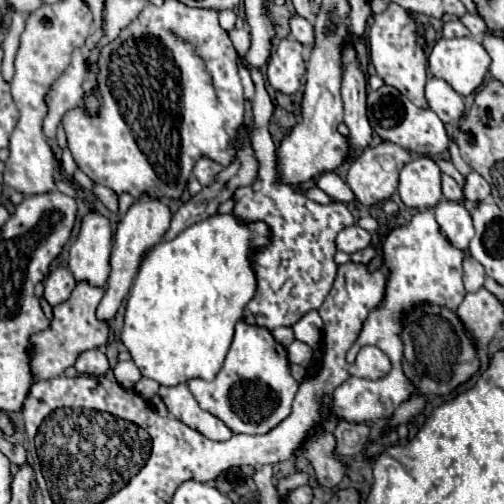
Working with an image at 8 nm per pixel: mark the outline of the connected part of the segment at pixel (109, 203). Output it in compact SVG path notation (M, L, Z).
M94 184L92 192L96 194L96 198L98 198L108 210L118 212L118 196L116 196L110 188L106 188L106 186L102 186L102 184Z

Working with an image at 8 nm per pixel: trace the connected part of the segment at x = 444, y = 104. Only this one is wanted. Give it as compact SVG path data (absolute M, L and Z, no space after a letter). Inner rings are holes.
M430 78L426 82L426 100L444 124L456 122L464 114L464 98L454 92L444 80Z

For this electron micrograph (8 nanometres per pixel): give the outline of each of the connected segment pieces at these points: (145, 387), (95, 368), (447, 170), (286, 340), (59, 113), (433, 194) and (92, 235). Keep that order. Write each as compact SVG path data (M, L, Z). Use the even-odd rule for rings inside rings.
M142 378L138 384L136 384L136 388L134 388L134 392L136 394L140 394L144 400L152 400L152 396L158 392L158 384L156 382L152 382L152 380L148 380L148 378Z
M86 350L78 356L74 368L78 370L78 374L90 374L90 376L102 376L110 370L108 360L104 356L104 352L100 350Z
M438 160L438 164L440 164L440 168L442 168L442 172L444 174L448 174L448 176L452 176L456 182L463 188L464 185L464 177L460 176L460 172L454 168L454 164L452 162L448 162L448 160Z
M276 328L276 330L272 330L272 336L274 336L282 346L290 346L290 344L294 342L292 328Z
M76 48L76 52L72 52L72 60L68 68L64 70L64 76L60 76L60 80L56 80L52 88L48 88L48 112L42 124L44 134L48 138L56 136L56 128L62 122L64 114L80 104L84 96L84 88L82 88L84 76L86 76L84 52Z
M416 156L400 172L400 198L406 206L416 210L430 210L442 198L440 168L430 156Z
M90 212L80 226L76 242L70 246L68 268L76 282L88 282L90 286L104 286L110 272L110 244L112 228L108 218Z

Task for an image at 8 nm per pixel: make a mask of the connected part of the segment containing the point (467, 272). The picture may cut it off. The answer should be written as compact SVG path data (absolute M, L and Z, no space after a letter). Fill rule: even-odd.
M472 256L464 258L464 286L466 292L476 292L484 284L484 268Z

